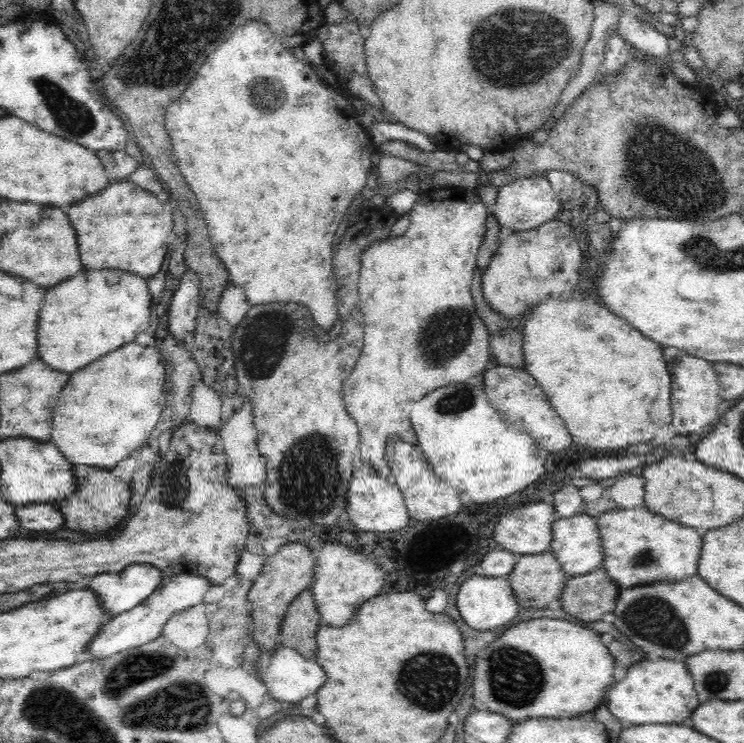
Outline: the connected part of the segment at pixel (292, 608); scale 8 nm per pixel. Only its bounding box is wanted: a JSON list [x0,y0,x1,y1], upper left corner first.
[280,588,320,659]

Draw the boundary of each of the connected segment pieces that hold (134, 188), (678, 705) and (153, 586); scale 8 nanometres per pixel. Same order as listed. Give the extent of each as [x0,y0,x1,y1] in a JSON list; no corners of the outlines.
[[68,178,173,279],[605,658,700,724],[88,563,165,617]]

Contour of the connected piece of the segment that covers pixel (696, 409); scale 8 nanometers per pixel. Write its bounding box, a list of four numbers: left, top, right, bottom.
[664,348,720,434]

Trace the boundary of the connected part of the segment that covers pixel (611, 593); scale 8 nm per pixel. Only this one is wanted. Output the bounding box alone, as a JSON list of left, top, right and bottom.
[561,566,620,622]

